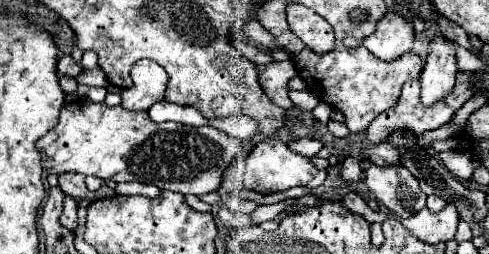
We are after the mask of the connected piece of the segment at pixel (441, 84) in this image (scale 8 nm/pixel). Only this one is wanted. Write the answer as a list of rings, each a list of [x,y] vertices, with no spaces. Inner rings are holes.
[[[436,36],[428,50],[426,66],[420,74],[420,100],[428,108],[440,100],[444,100],[456,84],[456,56],[450,42],[442,36]]]

